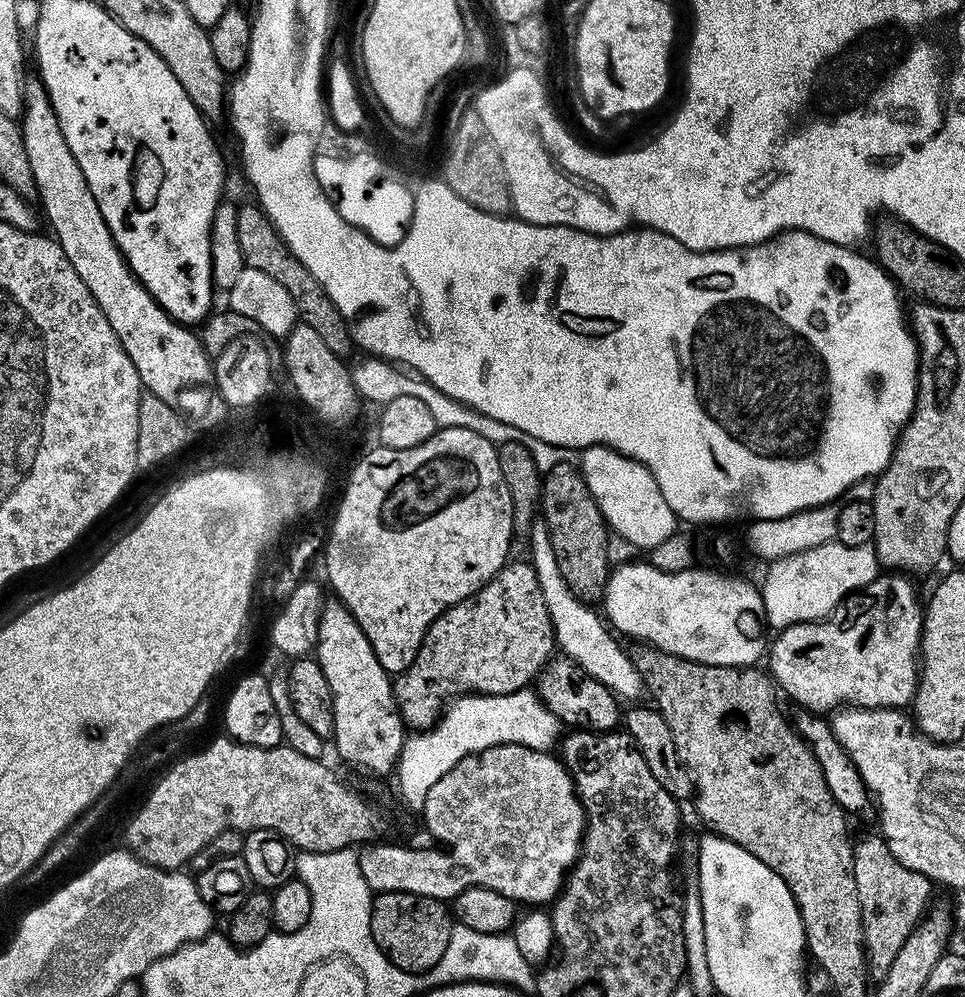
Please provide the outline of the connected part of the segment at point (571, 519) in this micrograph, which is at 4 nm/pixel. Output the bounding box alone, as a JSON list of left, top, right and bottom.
[542,463,610,602]

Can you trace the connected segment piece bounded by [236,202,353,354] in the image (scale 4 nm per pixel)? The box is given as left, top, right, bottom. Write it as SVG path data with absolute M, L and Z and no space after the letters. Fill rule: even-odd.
M249 202L240 204L236 209L238 214L238 246L242 250L242 258L247 267L262 270L262 274L270 274L274 282L278 282L294 298L296 315L306 326L310 326L337 354L344 354L347 348L353 347L351 336L348 335L348 326L338 314L334 302L326 294L326 290L312 277L310 270L294 258L294 254L284 244L283 238L276 233L276 228L268 221L268 215L260 209L259 204Z

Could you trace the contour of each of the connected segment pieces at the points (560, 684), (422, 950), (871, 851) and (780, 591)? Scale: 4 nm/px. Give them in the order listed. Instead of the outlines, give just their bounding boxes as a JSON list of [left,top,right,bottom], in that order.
[[534,654,622,732],[370,892,453,972],[852,834,934,981],[762,542,882,630]]

